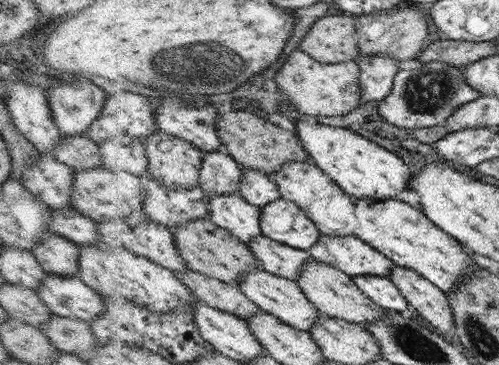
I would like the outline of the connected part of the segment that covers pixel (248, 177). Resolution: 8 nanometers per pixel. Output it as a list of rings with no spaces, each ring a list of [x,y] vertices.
[[[244,168],[240,194],[251,204],[265,209],[267,205],[282,198],[282,192],[276,180],[263,170]]]

